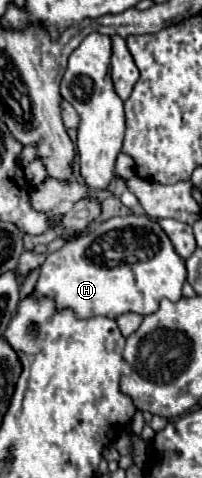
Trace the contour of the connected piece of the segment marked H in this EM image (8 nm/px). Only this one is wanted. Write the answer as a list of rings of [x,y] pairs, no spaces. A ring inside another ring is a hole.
[[[128,214],[124,218],[110,218],[98,224],[98,228],[92,234],[78,238],[74,242],[66,242],[60,250],[50,252],[44,264],[40,266],[40,276],[36,280],[32,298],[34,300],[50,298],[58,310],[72,310],[80,320],[92,316],[118,318],[120,314],[126,312],[146,316],[160,308],[162,298],[178,302],[182,298],[184,280],[186,280],[184,260],[174,252],[174,246],[162,232],[162,228],[146,216]]]

